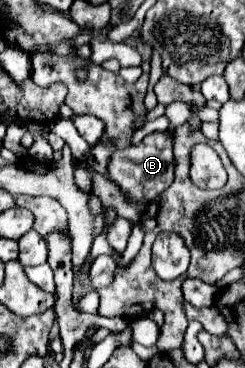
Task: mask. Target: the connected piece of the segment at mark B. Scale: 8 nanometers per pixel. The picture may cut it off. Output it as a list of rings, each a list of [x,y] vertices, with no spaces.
[[[169,130],[156,131],[143,138],[139,145],[130,145],[125,150],[113,152],[107,164],[107,178],[115,182],[121,188],[121,192],[129,196],[131,202],[143,204],[159,196],[173,182],[173,170],[175,170],[175,158],[173,158],[171,134]]]

